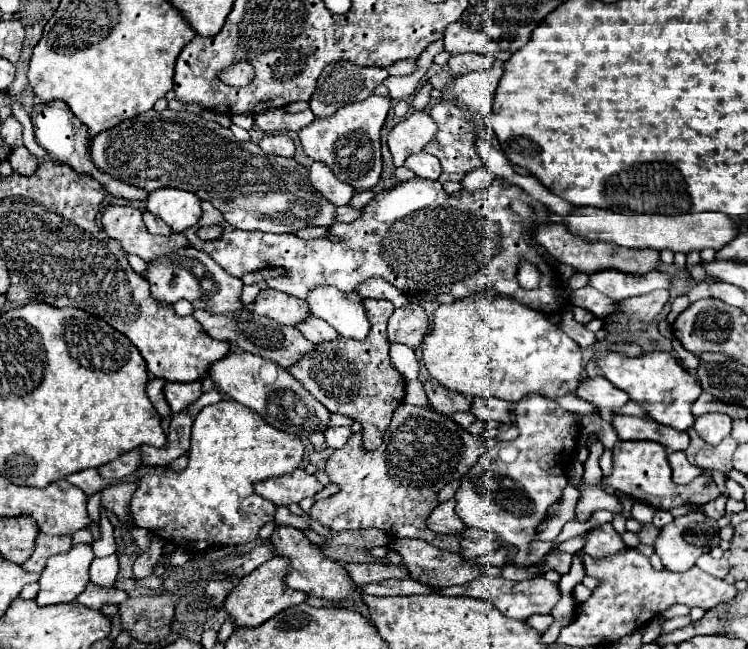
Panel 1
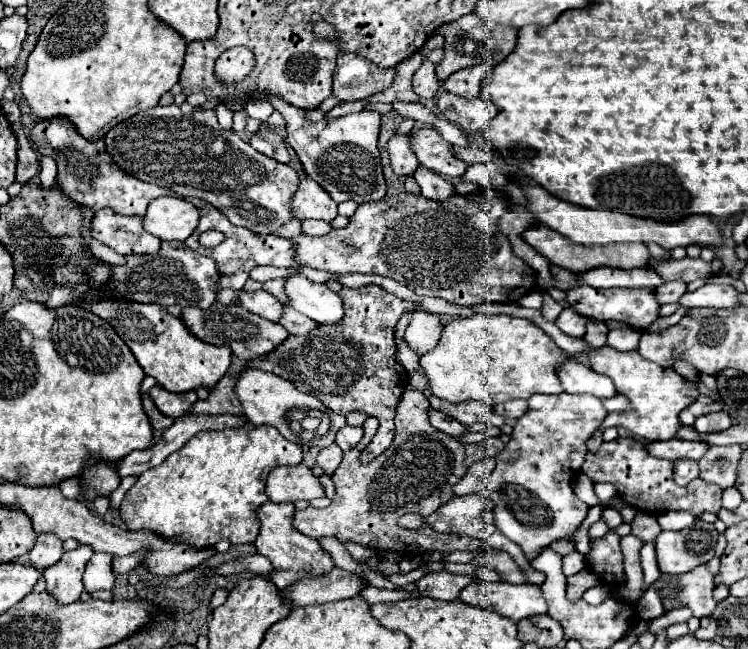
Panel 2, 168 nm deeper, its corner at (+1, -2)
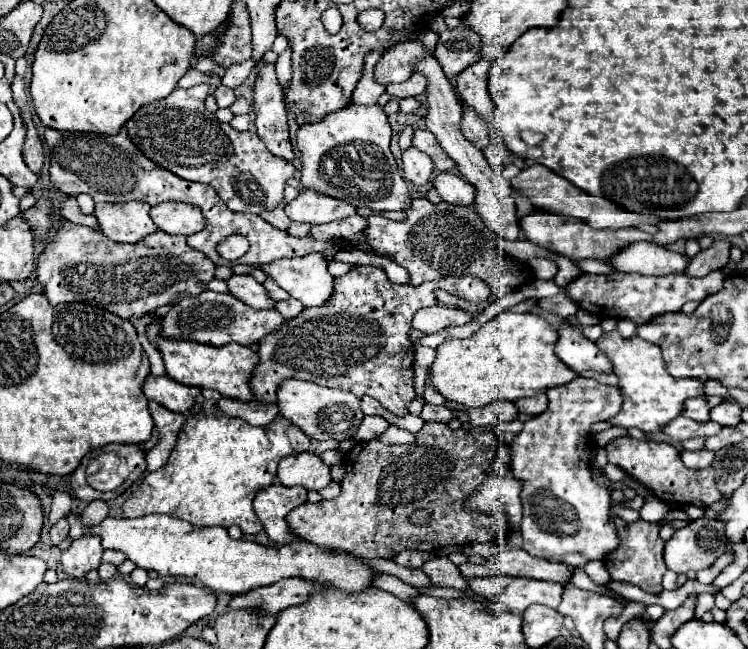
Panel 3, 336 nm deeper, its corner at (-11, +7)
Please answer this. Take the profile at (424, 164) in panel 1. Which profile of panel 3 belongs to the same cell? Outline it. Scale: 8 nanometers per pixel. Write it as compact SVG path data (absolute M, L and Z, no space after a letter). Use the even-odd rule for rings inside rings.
M442 172L432 182L440 198L448 204L470 206L474 202L474 186L468 184L464 178L460 178L454 172Z

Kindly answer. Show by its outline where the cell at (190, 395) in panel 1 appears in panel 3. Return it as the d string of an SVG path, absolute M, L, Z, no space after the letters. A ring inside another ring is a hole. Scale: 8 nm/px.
M148 376L142 384L142 392L148 400L154 400L170 412L186 414L200 396L200 388L180 384L168 376Z

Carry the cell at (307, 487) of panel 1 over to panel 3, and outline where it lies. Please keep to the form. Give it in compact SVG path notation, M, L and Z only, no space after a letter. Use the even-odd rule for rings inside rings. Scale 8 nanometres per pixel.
M300 452L282 458L276 476L284 486L304 486L306 490L322 490L332 482L330 468L312 452Z

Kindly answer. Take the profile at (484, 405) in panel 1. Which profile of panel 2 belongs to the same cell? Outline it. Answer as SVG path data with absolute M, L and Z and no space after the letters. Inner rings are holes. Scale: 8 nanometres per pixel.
M508 401L494 407L496 415L502 415L504 419L518 419L526 411L526 401Z

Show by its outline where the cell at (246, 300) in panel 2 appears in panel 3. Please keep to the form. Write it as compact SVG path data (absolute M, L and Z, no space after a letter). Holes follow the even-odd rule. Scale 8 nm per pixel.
M230 276L228 280L228 292L232 292L238 300L252 308L274 308L274 300L266 294L264 286L258 284L252 276Z

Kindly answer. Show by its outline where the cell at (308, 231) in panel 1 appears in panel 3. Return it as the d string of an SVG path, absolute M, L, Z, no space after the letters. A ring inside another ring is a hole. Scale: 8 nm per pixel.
M282 206L274 208L272 212L264 212L264 214L260 214L260 218L264 218L268 224L272 224L272 226L278 228L278 230L286 230L286 226L290 224L290 218L286 216L286 212L284 212Z

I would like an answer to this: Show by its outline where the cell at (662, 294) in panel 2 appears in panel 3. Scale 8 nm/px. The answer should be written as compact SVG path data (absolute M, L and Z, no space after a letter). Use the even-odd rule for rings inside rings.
M718 238L714 240L714 244L708 250L700 250L688 264L686 274L688 276L706 276L714 270L720 270L728 264L728 256L730 256L730 248L732 242Z

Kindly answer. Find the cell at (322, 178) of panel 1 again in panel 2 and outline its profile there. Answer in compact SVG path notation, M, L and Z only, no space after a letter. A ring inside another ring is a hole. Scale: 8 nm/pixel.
M304 177L292 197L292 211L296 219L324 219L332 221L338 215L338 203L314 179Z

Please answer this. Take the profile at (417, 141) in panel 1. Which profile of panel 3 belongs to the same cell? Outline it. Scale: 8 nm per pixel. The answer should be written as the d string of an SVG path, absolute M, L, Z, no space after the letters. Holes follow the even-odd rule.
M408 148L404 150L402 154L402 170L404 170L404 178L416 186L424 186L432 180L432 172L434 172L434 166L432 166L432 160L416 150L416 148Z

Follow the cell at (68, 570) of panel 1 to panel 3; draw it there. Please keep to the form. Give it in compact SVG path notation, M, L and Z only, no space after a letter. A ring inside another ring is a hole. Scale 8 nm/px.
M84 534L62 552L62 568L70 578L84 578L88 570L96 570L102 562L102 540L96 534Z

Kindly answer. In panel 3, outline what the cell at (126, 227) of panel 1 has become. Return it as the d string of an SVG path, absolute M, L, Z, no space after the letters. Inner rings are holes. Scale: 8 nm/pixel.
M146 202L96 204L94 216L106 238L114 242L138 242L140 238L156 232L156 224L148 212L150 204Z

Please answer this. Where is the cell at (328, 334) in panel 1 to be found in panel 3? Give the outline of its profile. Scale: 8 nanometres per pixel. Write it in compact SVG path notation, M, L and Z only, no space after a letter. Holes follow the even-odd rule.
M288 298L288 300L284 300L284 302L276 302L274 308L276 308L286 320L298 316L300 310L304 310L304 306L302 306L298 300L294 300L294 298Z

